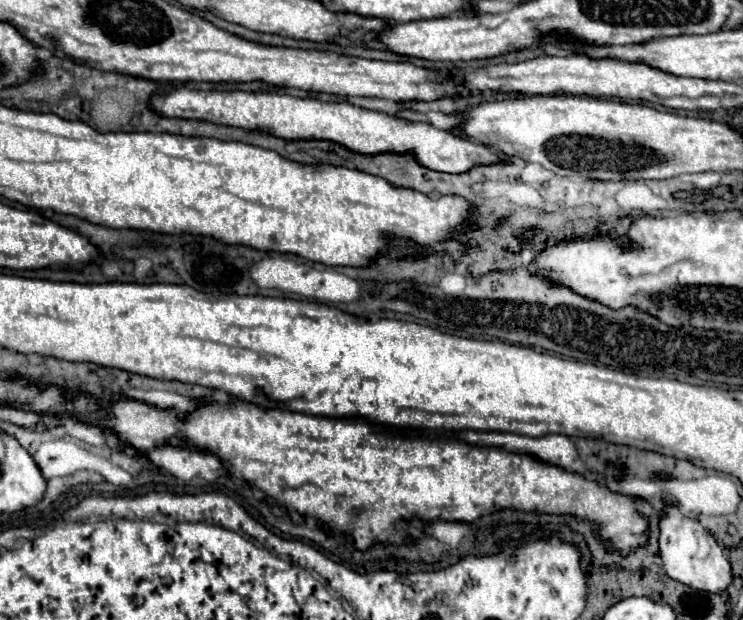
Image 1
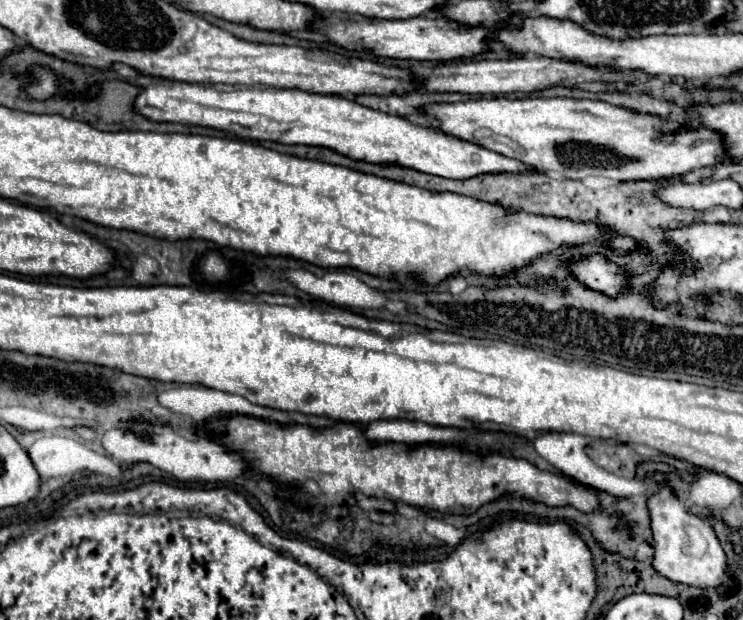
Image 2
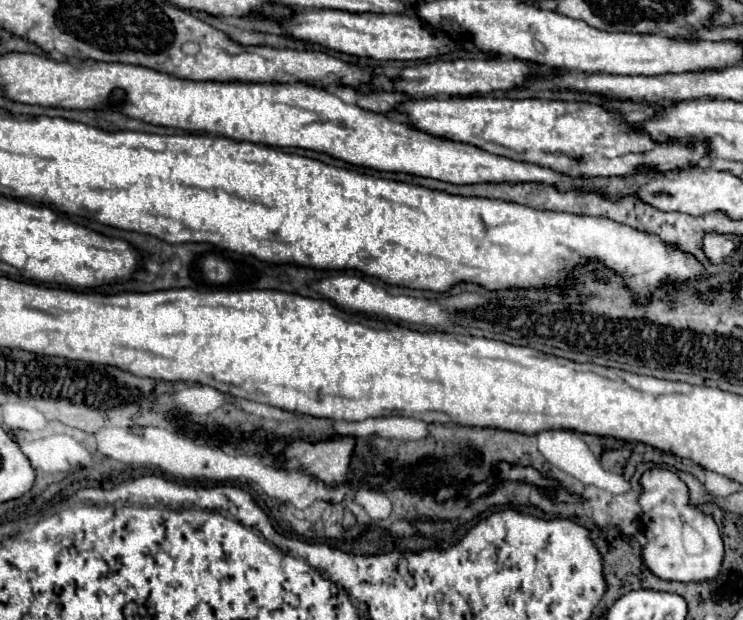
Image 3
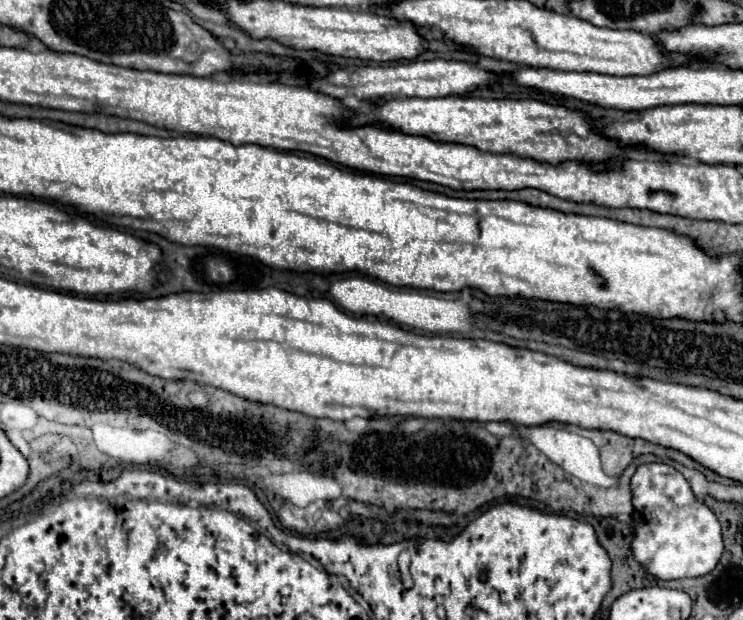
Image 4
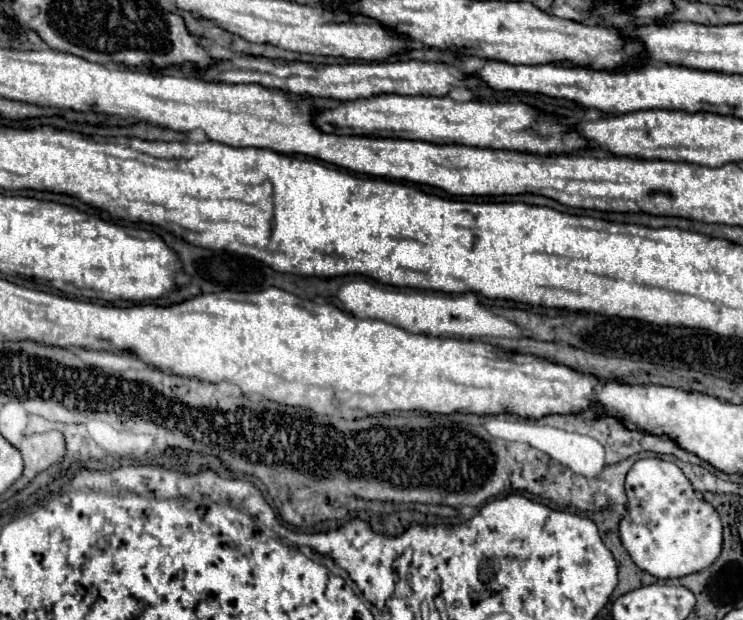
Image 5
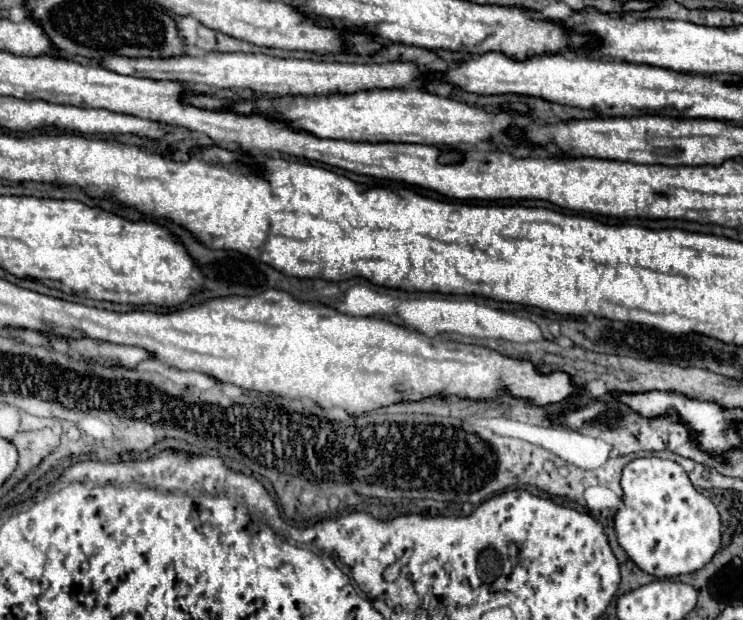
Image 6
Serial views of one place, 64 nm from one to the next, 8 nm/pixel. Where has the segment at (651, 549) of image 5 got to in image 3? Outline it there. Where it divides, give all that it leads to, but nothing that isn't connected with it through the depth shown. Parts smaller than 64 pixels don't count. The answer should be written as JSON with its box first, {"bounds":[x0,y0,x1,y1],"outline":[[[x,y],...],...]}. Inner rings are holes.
{"bounds":[640,468,724,582],"outline":[[[654,468],[648,470],[642,476],[642,494],[640,494],[640,506],[644,510],[642,514],[642,538],[646,540],[642,548],[642,558],[646,566],[662,580],[676,580],[676,582],[706,582],[706,580],[716,580],[722,568],[724,560],[724,544],[718,532],[716,522],[712,516],[706,516],[700,512],[700,508],[694,508],[688,504],[688,488],[686,484],[670,470],[664,468]]]}

